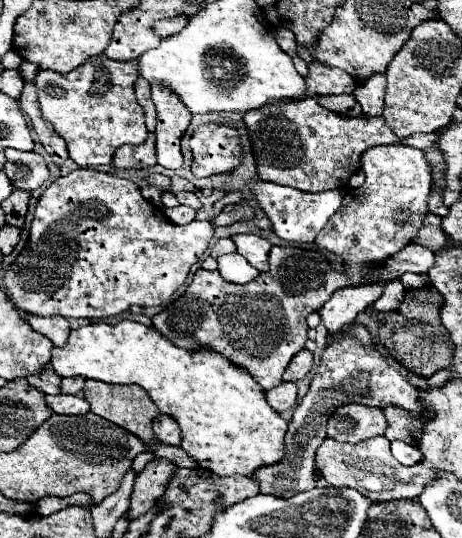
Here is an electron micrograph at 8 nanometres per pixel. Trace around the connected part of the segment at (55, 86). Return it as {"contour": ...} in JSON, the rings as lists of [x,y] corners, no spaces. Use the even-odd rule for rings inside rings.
{"contour":[[[96,55],[96,59],[86,61],[84,65],[76,67],[74,71],[64,73],[64,75],[60,75],[58,71],[38,71],[34,85],[38,89],[38,103],[40,103],[42,117],[54,127],[54,133],[66,141],[70,157],[80,167],[112,163],[114,151],[120,145],[144,143],[148,129],[144,125],[144,111],[136,103],[136,97],[134,97],[134,81],[136,79],[138,79],[136,61],[112,61],[104,55]]]}

